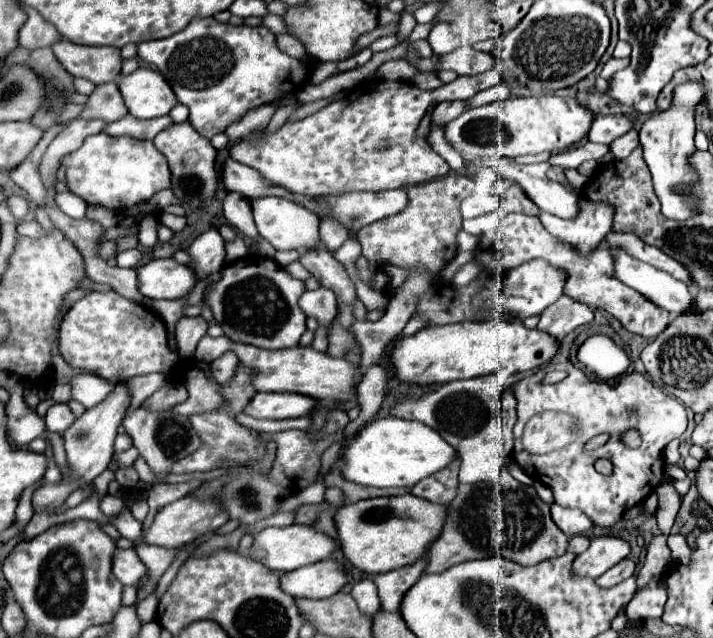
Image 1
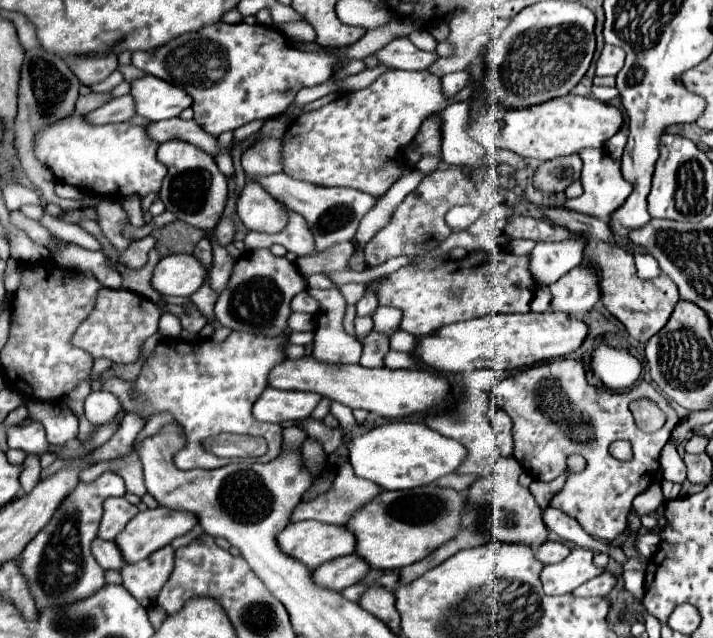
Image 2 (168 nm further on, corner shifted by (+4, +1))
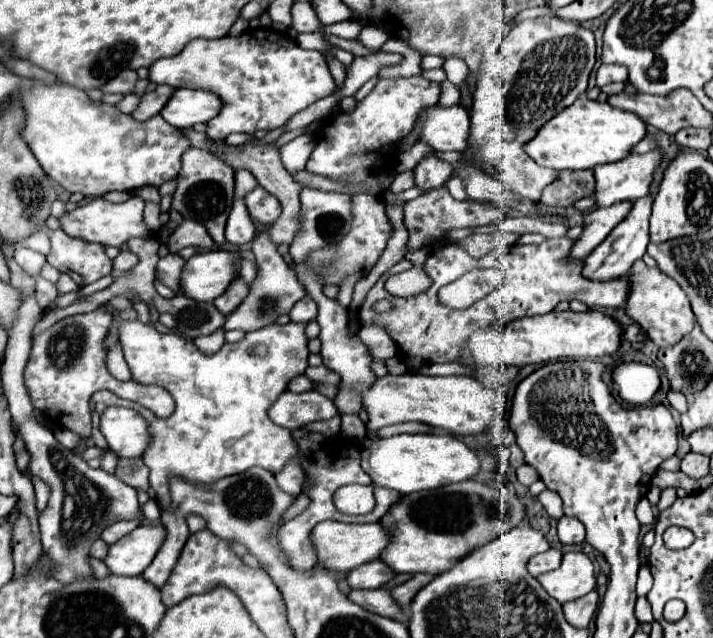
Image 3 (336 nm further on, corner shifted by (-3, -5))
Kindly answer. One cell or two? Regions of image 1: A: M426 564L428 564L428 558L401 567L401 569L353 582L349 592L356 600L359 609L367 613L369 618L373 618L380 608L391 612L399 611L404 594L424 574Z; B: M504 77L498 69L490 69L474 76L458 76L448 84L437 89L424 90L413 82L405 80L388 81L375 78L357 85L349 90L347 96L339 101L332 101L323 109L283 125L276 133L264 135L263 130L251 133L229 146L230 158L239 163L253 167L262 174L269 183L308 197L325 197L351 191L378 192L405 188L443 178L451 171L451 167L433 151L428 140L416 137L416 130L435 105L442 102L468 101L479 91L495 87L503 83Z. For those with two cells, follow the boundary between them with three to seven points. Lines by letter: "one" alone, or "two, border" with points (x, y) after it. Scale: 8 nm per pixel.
A: two, border (372, 577), (377, 592), (381, 607)
B: one

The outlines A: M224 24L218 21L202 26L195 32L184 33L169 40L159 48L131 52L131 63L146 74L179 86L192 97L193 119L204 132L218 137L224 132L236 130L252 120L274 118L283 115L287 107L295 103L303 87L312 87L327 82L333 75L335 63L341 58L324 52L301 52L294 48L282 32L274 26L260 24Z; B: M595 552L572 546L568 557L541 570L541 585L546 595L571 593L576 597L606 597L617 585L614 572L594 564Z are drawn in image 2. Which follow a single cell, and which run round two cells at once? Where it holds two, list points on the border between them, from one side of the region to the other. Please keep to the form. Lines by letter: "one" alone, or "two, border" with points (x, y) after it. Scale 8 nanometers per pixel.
A: one
B: two, border (604, 572), (591, 577), (570, 592)

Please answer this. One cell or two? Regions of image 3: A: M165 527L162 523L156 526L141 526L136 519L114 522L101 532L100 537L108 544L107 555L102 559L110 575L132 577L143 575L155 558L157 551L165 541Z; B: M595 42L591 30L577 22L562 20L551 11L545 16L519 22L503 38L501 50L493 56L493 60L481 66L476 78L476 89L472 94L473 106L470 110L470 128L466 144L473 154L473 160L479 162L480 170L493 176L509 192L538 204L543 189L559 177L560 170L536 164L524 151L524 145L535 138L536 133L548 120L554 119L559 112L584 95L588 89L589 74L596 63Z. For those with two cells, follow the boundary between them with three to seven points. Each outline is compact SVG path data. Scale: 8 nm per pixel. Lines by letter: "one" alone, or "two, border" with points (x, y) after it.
A: two, border (138, 525), (120, 539), (108, 545)
B: one

